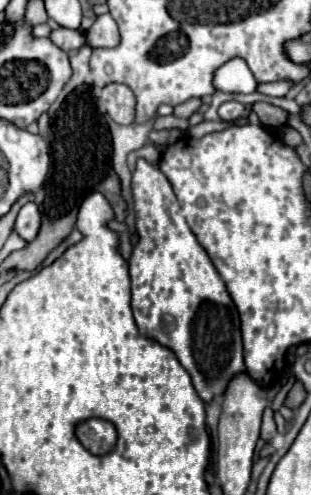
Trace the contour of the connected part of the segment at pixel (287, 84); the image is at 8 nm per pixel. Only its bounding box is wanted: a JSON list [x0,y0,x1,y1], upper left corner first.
[257,80,293,97]

